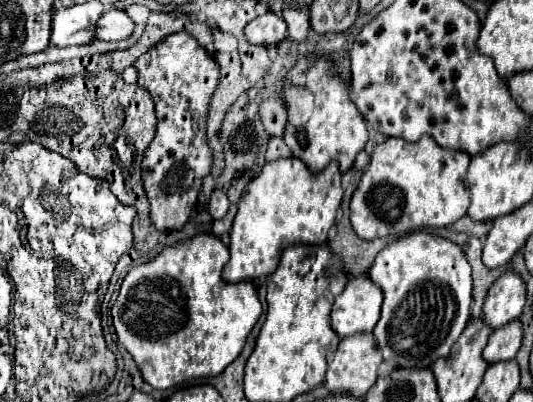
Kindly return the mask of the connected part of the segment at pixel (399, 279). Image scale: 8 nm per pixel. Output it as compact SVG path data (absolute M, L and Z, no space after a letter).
M425 230L413 232L387 244L369 268L369 278L381 286L385 300L381 308L381 318L375 326L375 340L381 348L383 360L393 360L401 368L427 368L437 358L447 358L453 344L461 336L465 324L469 322L471 308L471 266L461 252L461 248L445 238L433 236Z

